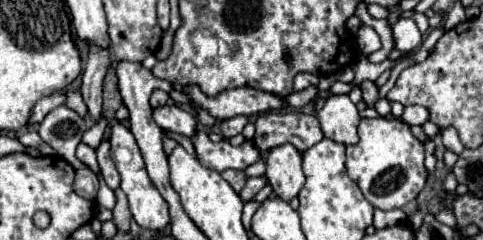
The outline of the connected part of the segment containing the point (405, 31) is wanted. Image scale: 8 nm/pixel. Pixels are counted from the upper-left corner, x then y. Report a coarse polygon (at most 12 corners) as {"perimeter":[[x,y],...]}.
{"perimeter":[[400,19],[394,25],[396,49],[402,53],[422,43],[416,21]]}

